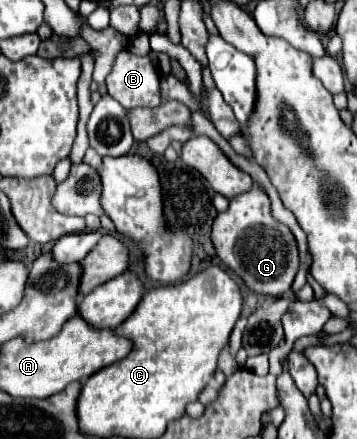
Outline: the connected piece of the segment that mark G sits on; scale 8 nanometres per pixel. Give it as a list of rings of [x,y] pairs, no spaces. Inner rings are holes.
[[[261,187],[231,199],[229,209],[213,221],[211,241],[217,257],[243,279],[245,287],[261,295],[279,295],[291,291],[291,283],[299,269],[297,241],[287,225],[281,225],[271,215],[271,201]]]

